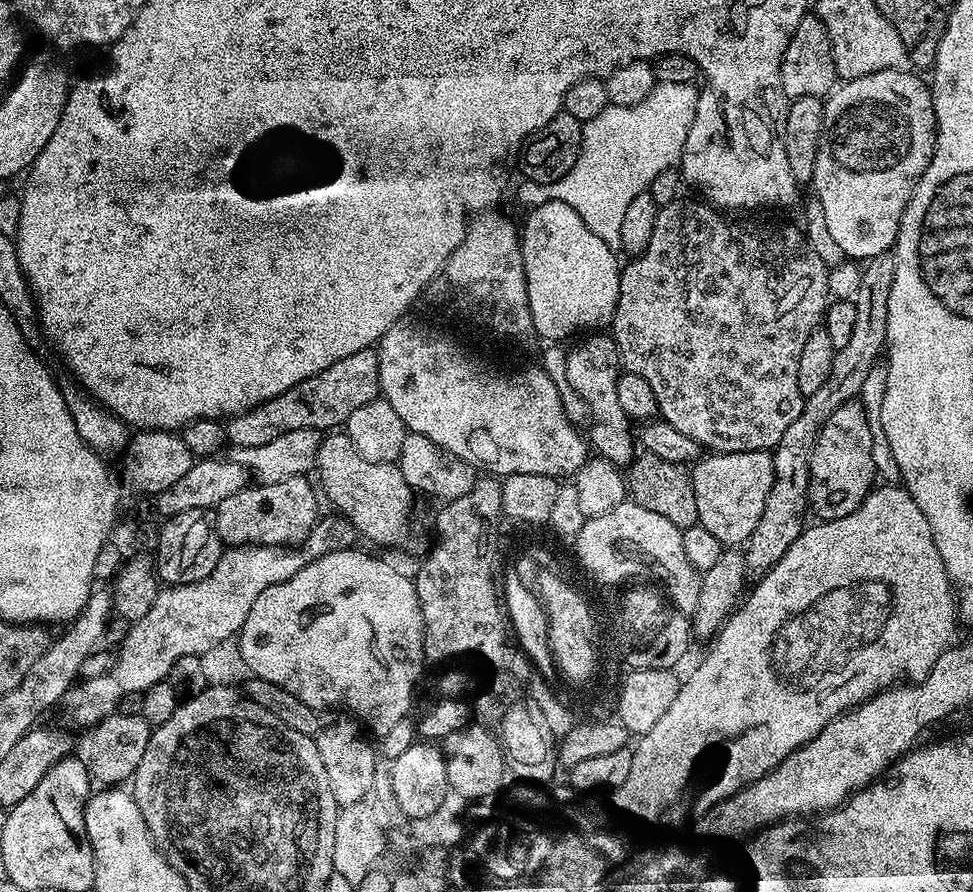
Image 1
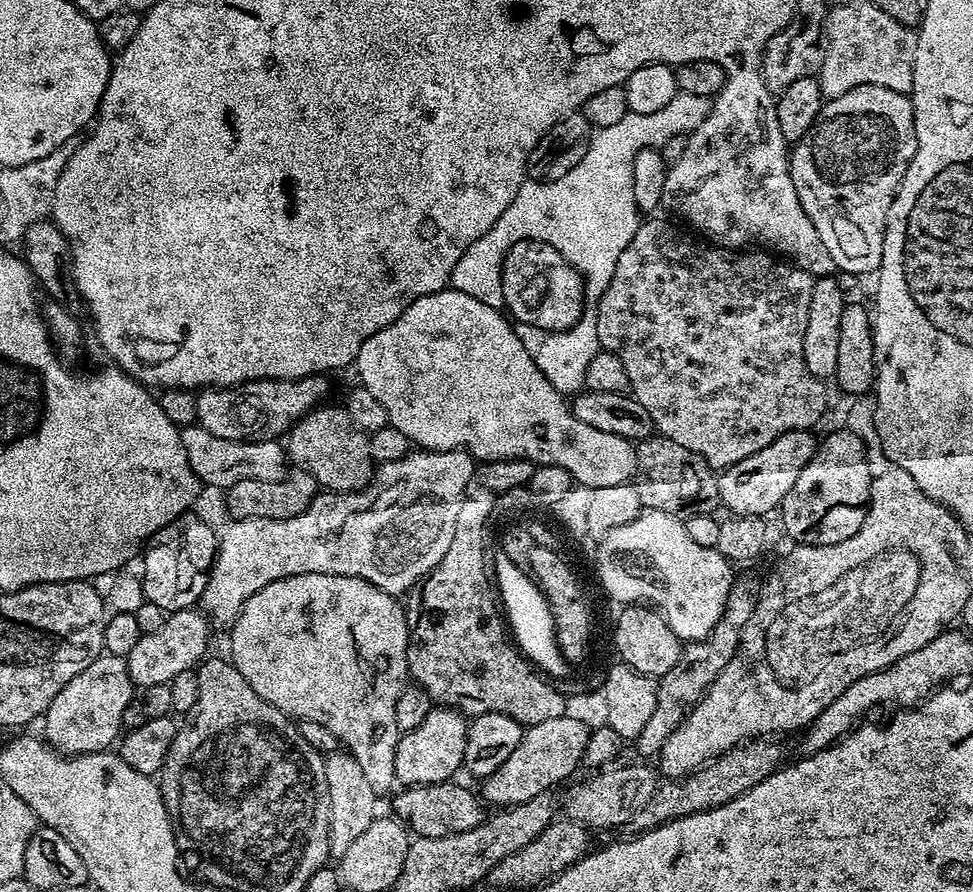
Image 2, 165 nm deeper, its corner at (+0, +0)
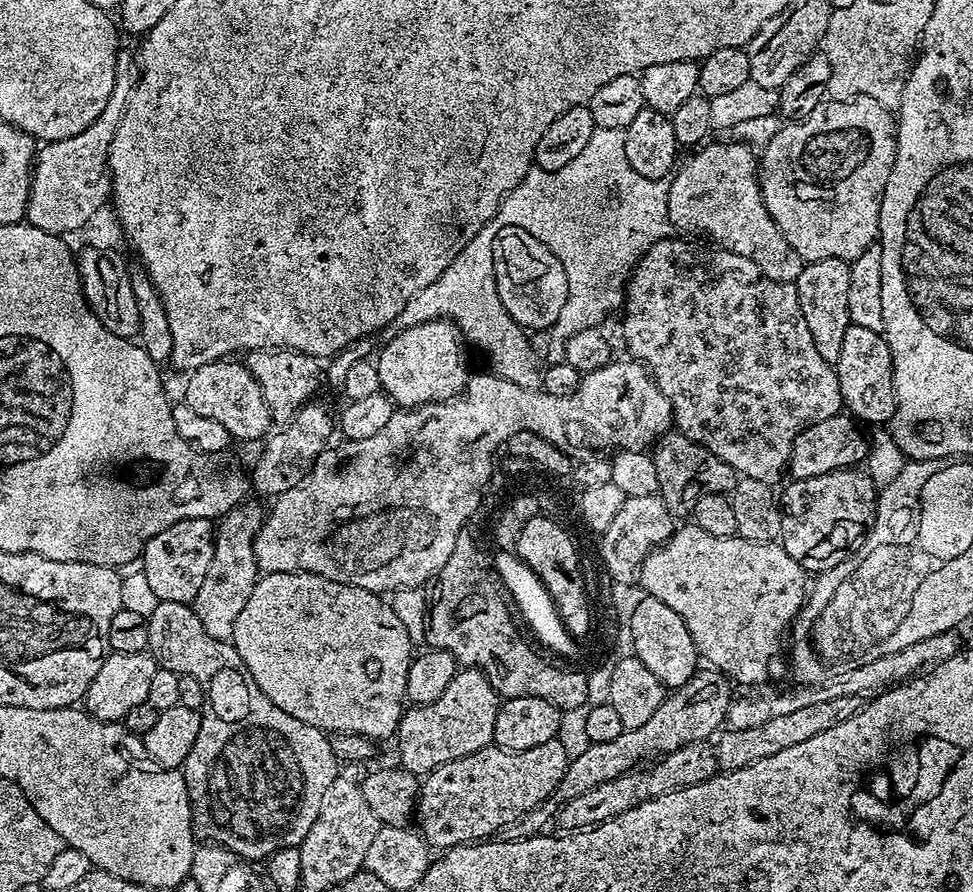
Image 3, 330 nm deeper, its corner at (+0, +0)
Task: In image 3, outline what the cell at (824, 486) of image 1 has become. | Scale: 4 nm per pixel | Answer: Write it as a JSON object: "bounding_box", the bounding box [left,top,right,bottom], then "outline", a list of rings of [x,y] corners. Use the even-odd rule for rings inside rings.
{"bounding_box":[779,467,878,574],"outline":[[[855,467],[834,470],[830,474],[818,474],[818,478],[792,480],[779,493],[782,530],[779,543],[784,545],[786,554],[804,568],[805,573],[819,574],[838,566],[838,562],[849,559],[865,543],[866,533],[876,518],[878,489],[863,471]]]}

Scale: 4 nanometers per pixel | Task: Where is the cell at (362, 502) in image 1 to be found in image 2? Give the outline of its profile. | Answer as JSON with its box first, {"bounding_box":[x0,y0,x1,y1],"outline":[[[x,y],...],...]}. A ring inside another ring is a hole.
{"bounding_box":[286,406,374,492],"outline":[[[321,406],[306,413],[286,433],[286,456],[293,469],[310,474],[321,489],[329,492],[355,492],[368,483],[374,461],[368,453],[368,436],[348,416],[347,407]]]}

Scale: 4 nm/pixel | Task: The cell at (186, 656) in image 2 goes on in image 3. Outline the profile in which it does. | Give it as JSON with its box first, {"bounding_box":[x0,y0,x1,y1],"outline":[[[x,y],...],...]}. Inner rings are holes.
{"bounding_box":[194,505,263,641],"outline":[[[246,505],[233,508],[219,519],[214,530],[210,567],[206,578],[202,578],[202,586],[198,586],[194,601],[196,617],[210,638],[231,641],[234,622],[238,622],[238,614],[242,614],[242,606],[246,606],[246,598],[250,598],[258,579],[253,538],[263,517],[256,507]]]}

